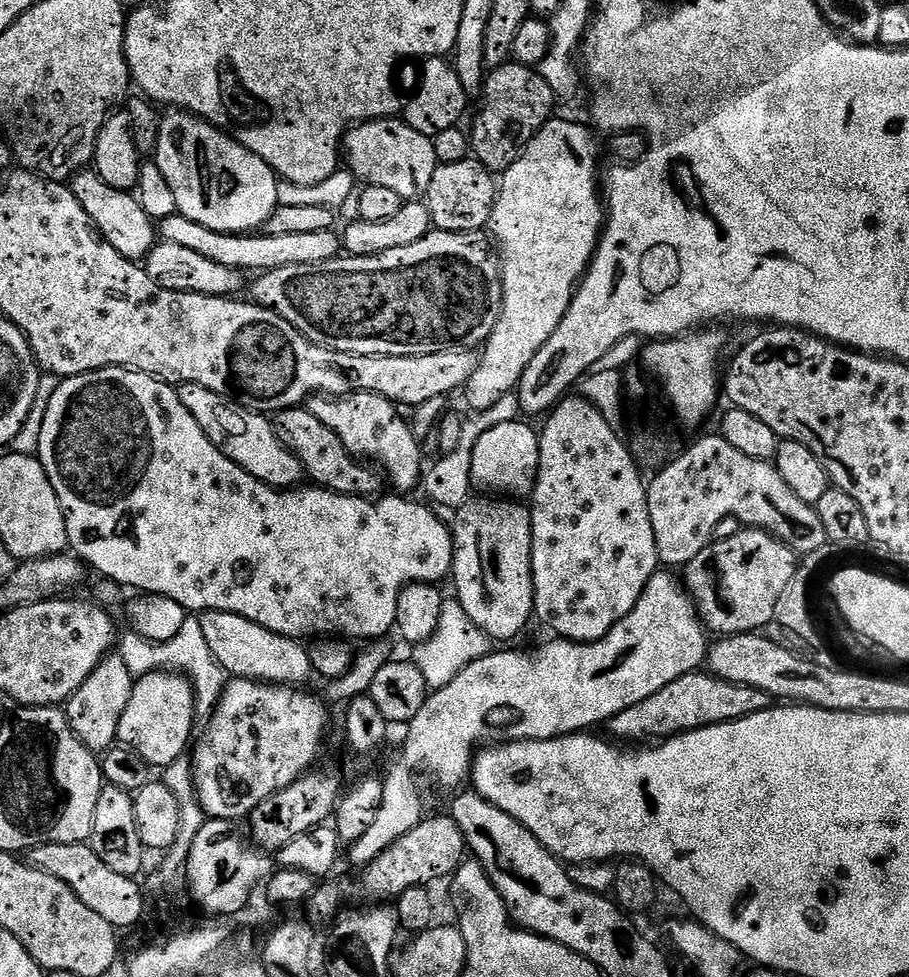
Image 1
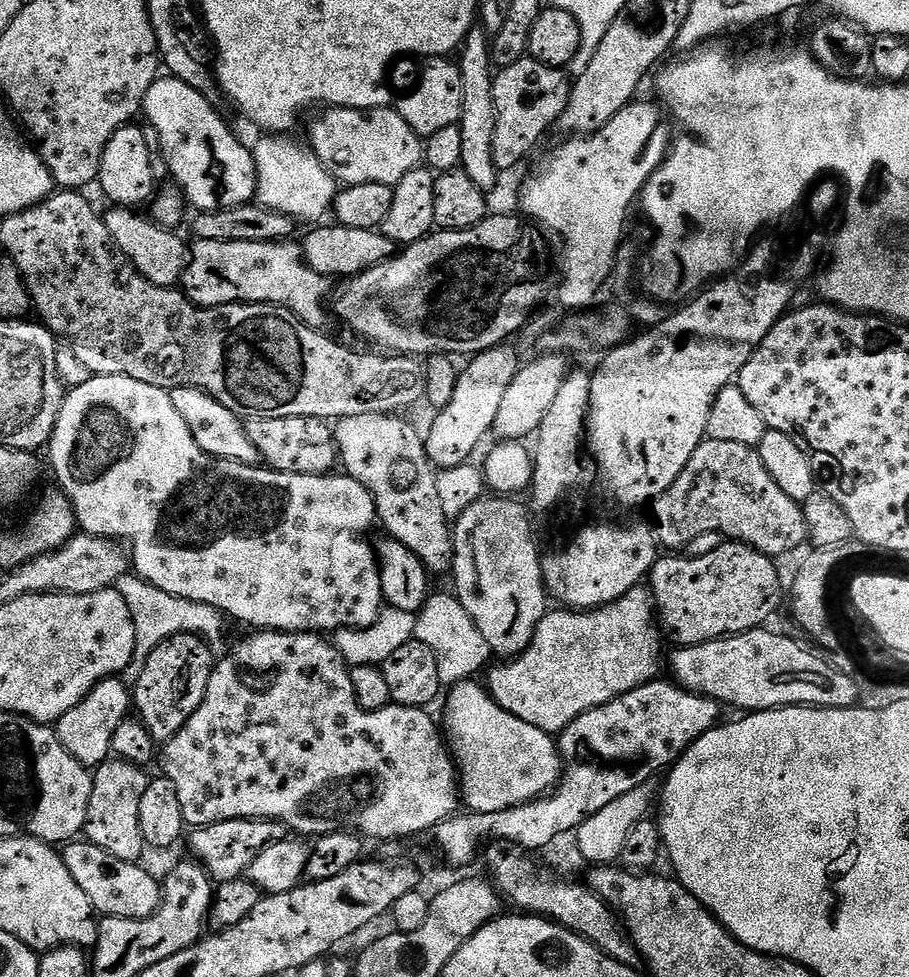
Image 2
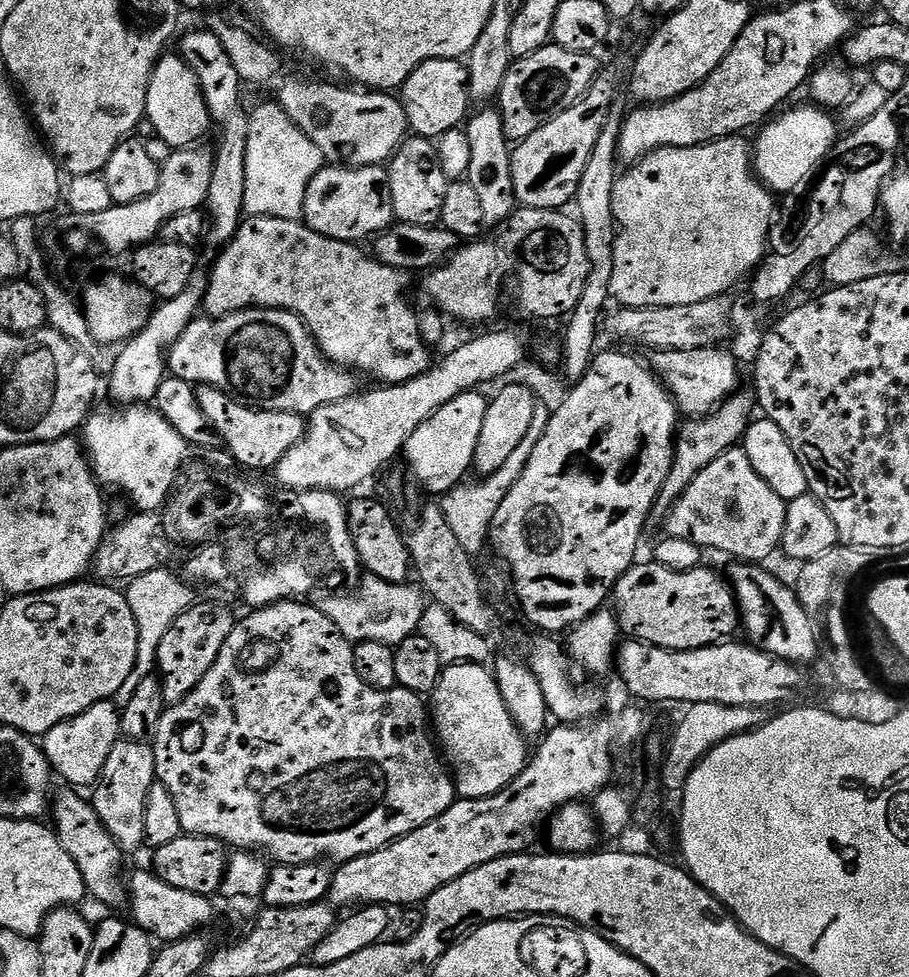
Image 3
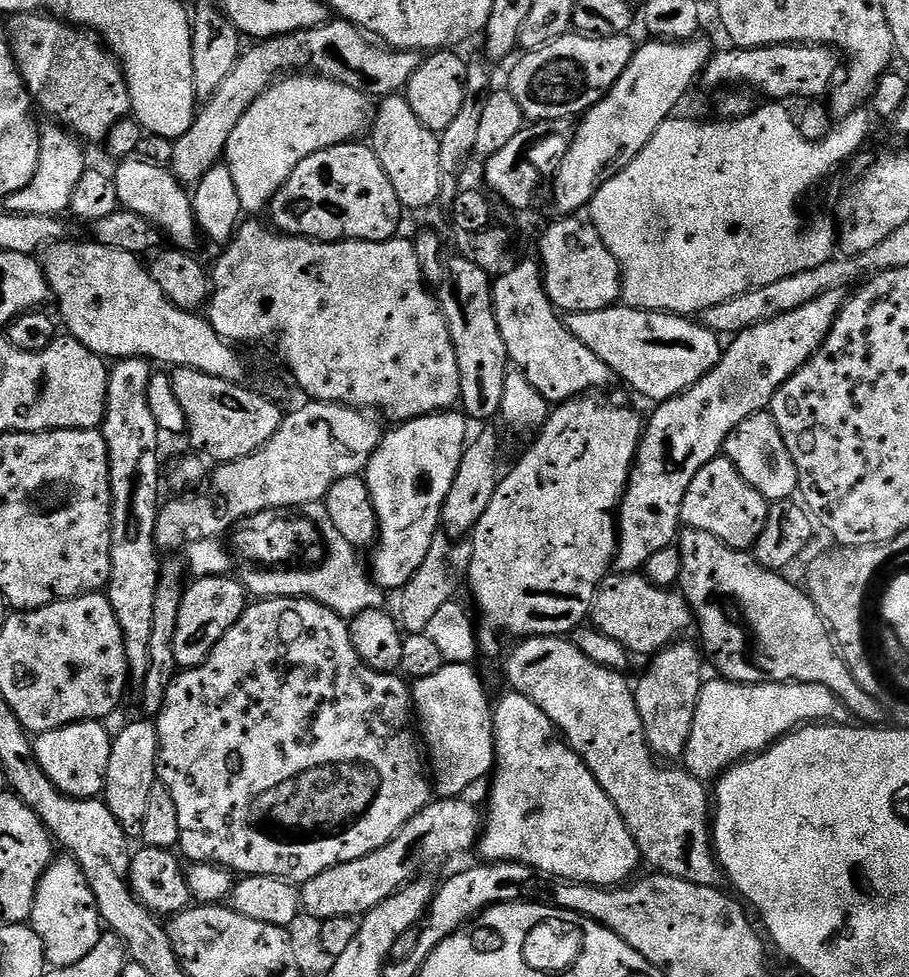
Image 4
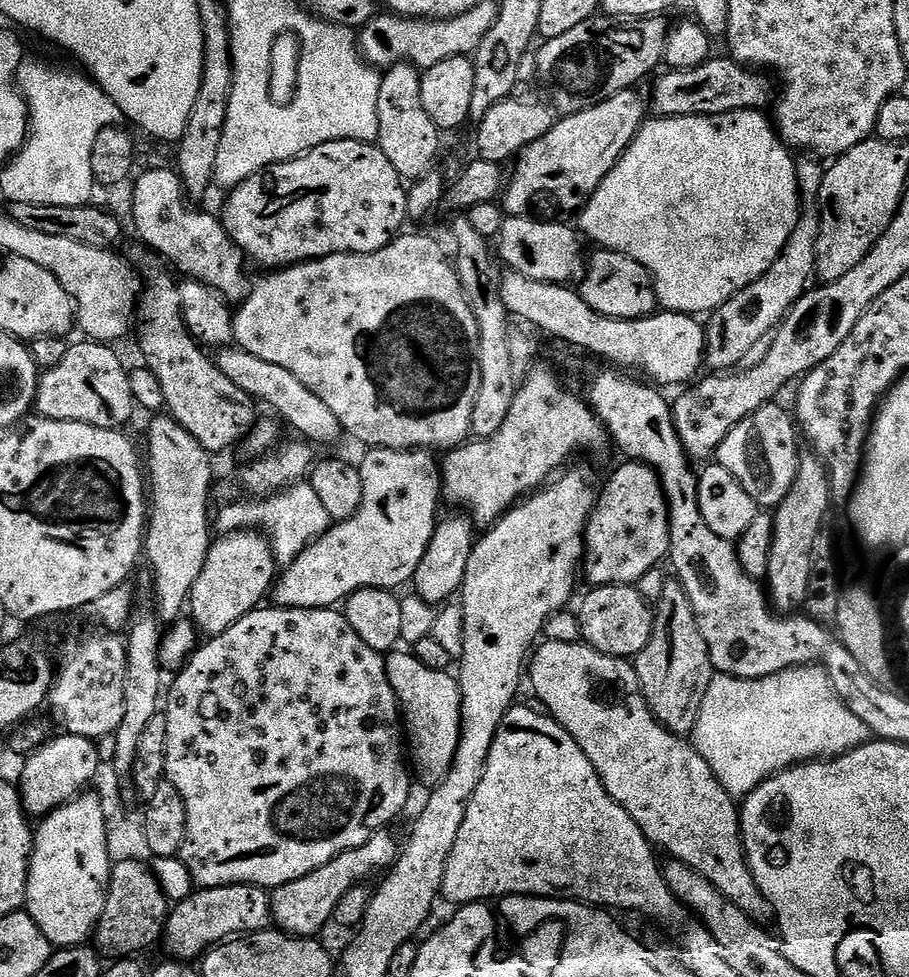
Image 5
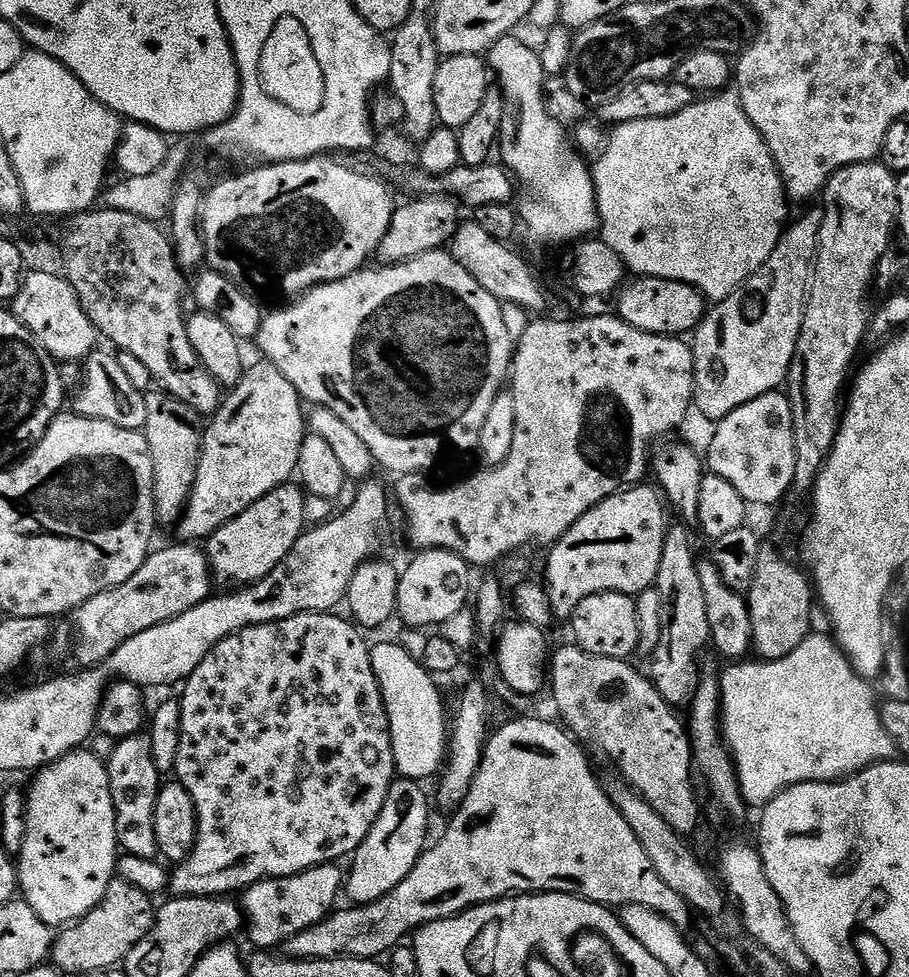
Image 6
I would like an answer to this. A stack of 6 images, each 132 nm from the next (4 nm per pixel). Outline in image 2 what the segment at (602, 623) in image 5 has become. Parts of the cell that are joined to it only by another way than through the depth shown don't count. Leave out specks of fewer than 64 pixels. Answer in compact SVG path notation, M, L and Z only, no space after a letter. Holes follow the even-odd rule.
M723 542L718 546L718 550L710 550L710 554L702 554L701 556L689 556L687 554L664 554L657 559L653 565L651 572L646 577L647 587L652 594L652 603L655 607L658 617L659 627L662 629L663 635L673 640L676 646L691 646L693 644L705 644L711 640L723 640L725 636L738 636L742 632L751 632L754 628L767 625L768 619L776 612L776 607L780 604L780 572L776 569L777 561L759 552L757 548L751 548L749 544L741 544L739 542Z

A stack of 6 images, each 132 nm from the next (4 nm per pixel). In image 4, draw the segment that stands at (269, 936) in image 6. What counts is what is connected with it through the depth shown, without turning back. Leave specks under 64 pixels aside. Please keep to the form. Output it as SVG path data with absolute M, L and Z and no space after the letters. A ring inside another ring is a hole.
M464 798L433 799L422 811L414 814L414 818L410 818L410 822L406 822L406 826L402 826L400 833L386 846L382 846L354 862L335 864L330 870L310 878L299 889L303 911L305 913L308 911L316 919L316 922L323 922L330 918L342 918L343 916L363 918L370 910L374 910L374 906L386 902L386 898L390 898L401 888L405 888L407 884L411 884L413 880L417 879L423 873L420 871L427 864L436 864L439 860L446 859L447 856L456 856L459 852L470 851L471 848L473 851L477 847L482 831L482 812L481 809L479 812L474 805L467 804L466 801L467 799Z

